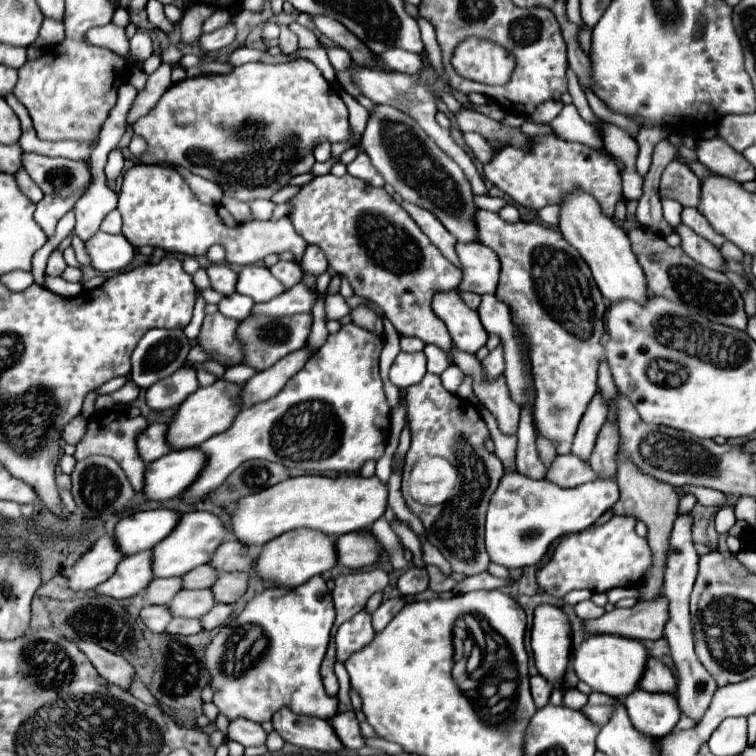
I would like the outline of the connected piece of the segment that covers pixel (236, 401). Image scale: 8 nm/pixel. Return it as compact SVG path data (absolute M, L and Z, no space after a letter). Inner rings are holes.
M216 380L212 386L198 388L194 394L190 394L176 410L176 414L170 418L166 428L166 440L172 446L172 450L184 450L184 448L198 448L204 440L208 440L214 434L220 434L230 428L234 416L240 410L240 386Z

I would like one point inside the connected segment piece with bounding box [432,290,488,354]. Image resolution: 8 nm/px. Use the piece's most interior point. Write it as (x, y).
(462, 322)

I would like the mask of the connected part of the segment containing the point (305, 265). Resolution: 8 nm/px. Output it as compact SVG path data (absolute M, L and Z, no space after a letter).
M308 246L304 256L302 256L302 270L314 278L318 278L320 274L324 274L328 270L328 262L326 262L326 256L322 254L320 248L316 246Z

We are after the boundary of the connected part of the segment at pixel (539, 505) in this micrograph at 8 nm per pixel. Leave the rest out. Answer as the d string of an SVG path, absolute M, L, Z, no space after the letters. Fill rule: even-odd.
M518 472L504 474L486 514L486 552L506 568L524 568L540 562L548 544L594 524L618 500L614 480L594 480L576 488L560 488L548 480L530 480Z

